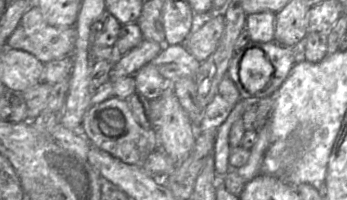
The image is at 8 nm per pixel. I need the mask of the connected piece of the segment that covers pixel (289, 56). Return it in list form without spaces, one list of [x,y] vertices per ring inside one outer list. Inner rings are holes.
[[[250,42],[245,49],[241,50],[245,55],[245,52],[253,47],[262,49],[269,57],[274,67],[274,73],[268,86],[256,95],[262,95],[261,99],[274,94],[286,80],[291,73],[293,67],[298,62],[299,52],[296,49],[291,49],[278,44],[277,42],[268,43],[254,43]]]

